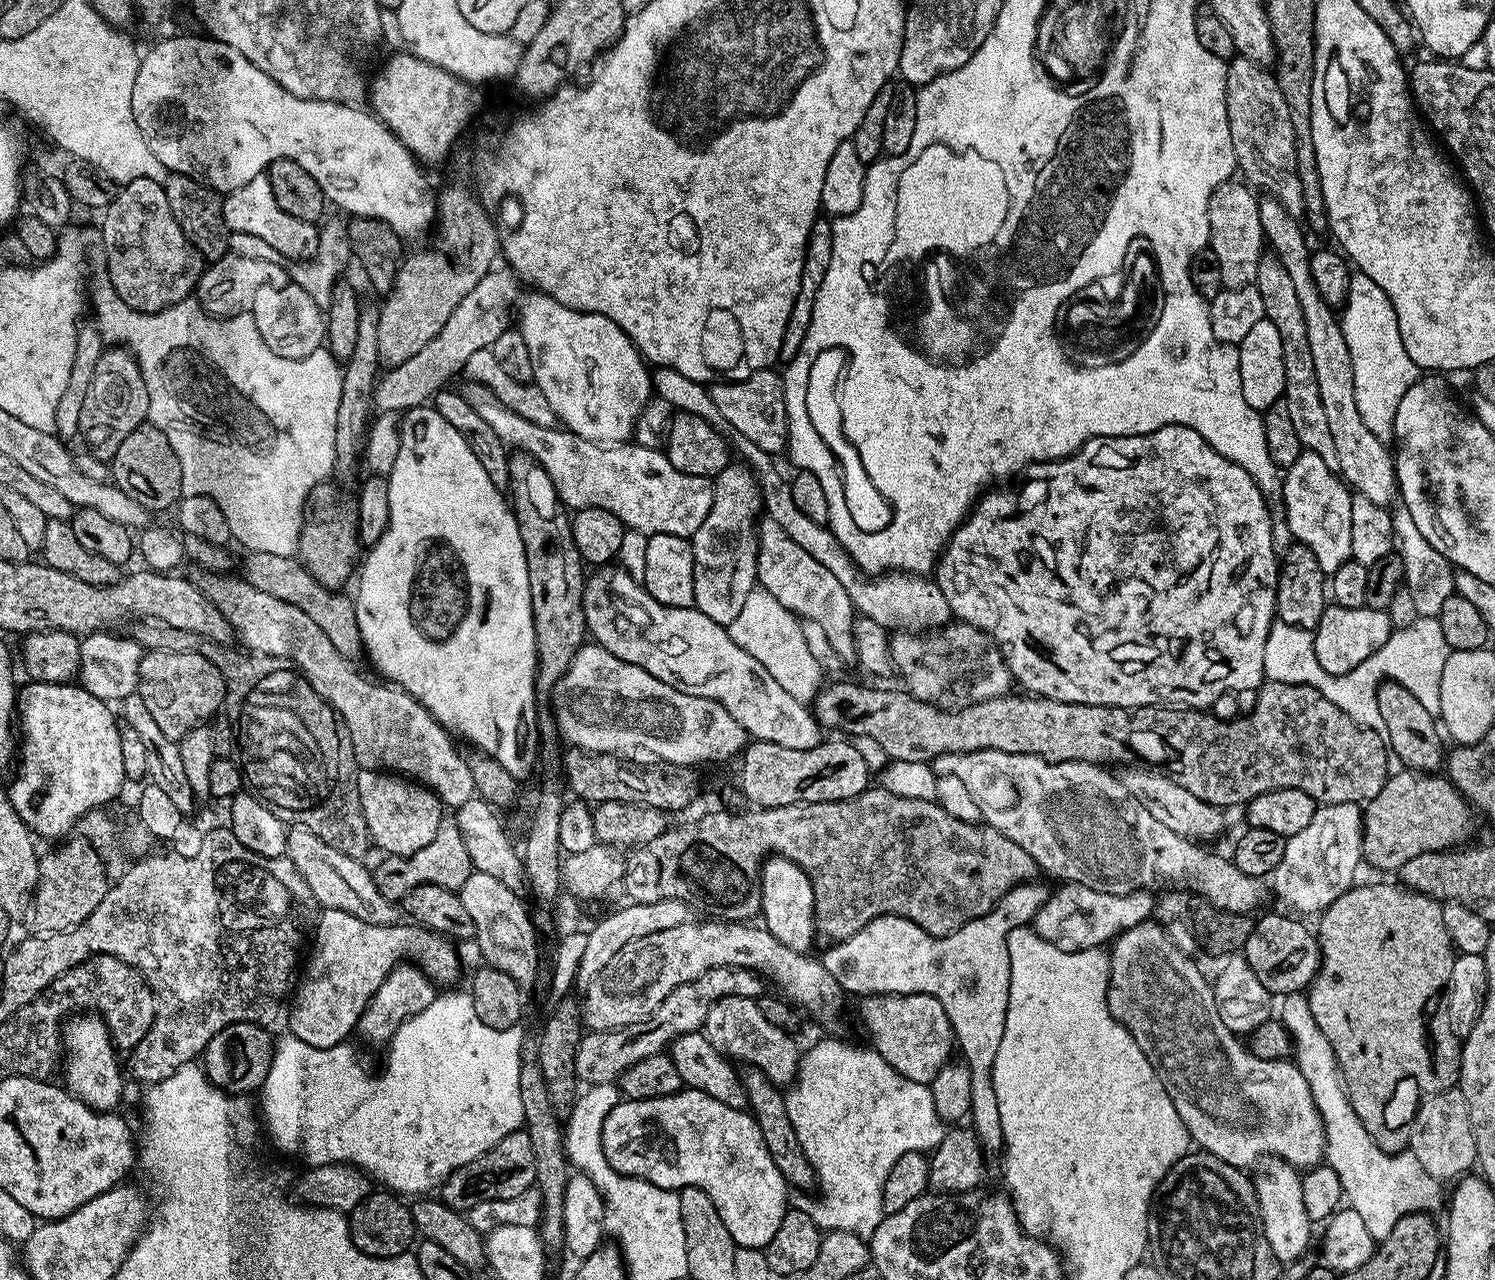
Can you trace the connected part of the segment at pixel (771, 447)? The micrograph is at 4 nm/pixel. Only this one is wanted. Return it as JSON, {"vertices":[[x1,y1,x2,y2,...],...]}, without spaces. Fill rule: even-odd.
{"vertices":[[779,371,755,372,745,380,716,382,708,388,719,413,729,422,731,431,750,438,759,449,771,454,783,453,788,446,788,415,784,401,784,382]]}

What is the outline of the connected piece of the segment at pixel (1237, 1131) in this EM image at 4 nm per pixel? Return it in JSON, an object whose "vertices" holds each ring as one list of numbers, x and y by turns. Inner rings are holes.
{"vertices":[[1152,923,1138,924,1120,933,1115,940,1111,941,1110,951,1108,952,1108,961,1110,962,1110,970,1108,971,1108,1005,1110,1006,1110,1014,1114,1014,1114,1018,1118,1022,1122,1022,1122,1026,1126,1026,1126,1030,1132,1035,1134,1042,1138,1042,1138,1046,1142,1046,1142,1054,1146,1054,1150,1066,1154,1066,1158,1078,1162,1078,1162,1082,1166,1086,1166,1094,1170,1094,1170,1102,1174,1102,1174,1110,1178,1110,1178,1118,1182,1118,1191,1143,1197,1149,1214,1154,1218,1158,1222,1158,1222,1162,1241,1170,1251,1169,1251,1164,1254,1163,1253,1165,1255,1165,1261,1158,1283,1160,1285,1164,1291,1164,1297,1170,1315,1168,1326,1156,1324,1120,1320,1116,1318,1106,1314,1106,1314,1098,1310,1094,1310,1086,1306,1086,1306,1078,1302,1078,1302,1074,1296,1069,1295,1063,1291,1059,1273,1060,1256,1056,1253,1052,1249,1052,1241,1041,1240,1044,1236,1041,1239,1040,1237,1033,1229,1030,1226,1022,1222,1022,1222,1018,1218,1018,1218,1006,1214,1002,1214,994,1212,993,1212,984,1209,977,1207,980,1200,973,1199,966,1191,960,1193,957,1189,953,1183,952,1172,941,1172,937,1166,931,1166,928,1163,928,1160,924]]}

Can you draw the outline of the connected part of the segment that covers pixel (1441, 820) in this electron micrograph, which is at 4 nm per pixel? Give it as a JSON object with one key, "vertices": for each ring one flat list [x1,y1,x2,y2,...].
{"vertices":[[1411,770,1393,771,1388,780,1378,790,1373,800,1367,801,1363,809,1364,837,1362,838,1362,860,1365,865,1377,868,1380,872,1399,873,1410,858,1418,858,1423,852,1443,852,1464,846,1473,839,1472,831,1476,820,1472,817,1473,805,1465,800,1444,774,1425,774]]}

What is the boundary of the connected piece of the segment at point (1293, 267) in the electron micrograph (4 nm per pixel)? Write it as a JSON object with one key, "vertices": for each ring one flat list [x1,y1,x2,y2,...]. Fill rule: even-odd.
{"vertices":[[1271,198,1260,200,1260,217,1264,239,1282,262,1282,266,1286,266,1286,274,1290,274,1294,291,1298,294,1298,302,1302,305,1302,314,1306,318,1306,335,1310,341,1310,354,1314,357,1314,375,1318,377,1318,394,1322,394,1322,406,1326,410,1330,434,1334,437,1334,454,1338,454,1339,475,1353,493,1388,508,1391,500,1395,501,1398,496,1394,456,1385,441,1374,438,1374,433,1366,426,1366,422,1362,422,1362,414,1358,414,1350,350,1342,334,1339,315,1325,302,1322,294,1318,294,1318,286,1314,286,1314,274,1310,274,1312,252,1308,248,1307,238,1304,237,1305,229,1297,217,1291,216,1277,200]]}

